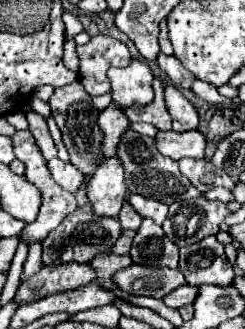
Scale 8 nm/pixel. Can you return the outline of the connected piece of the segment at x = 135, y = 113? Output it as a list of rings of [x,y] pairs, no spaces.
[[[154,77],[154,103],[148,103],[146,107],[128,107],[126,115],[130,121],[152,123],[160,131],[172,129],[170,127],[172,119],[170,119],[166,105],[164,105],[164,83],[160,77]]]

